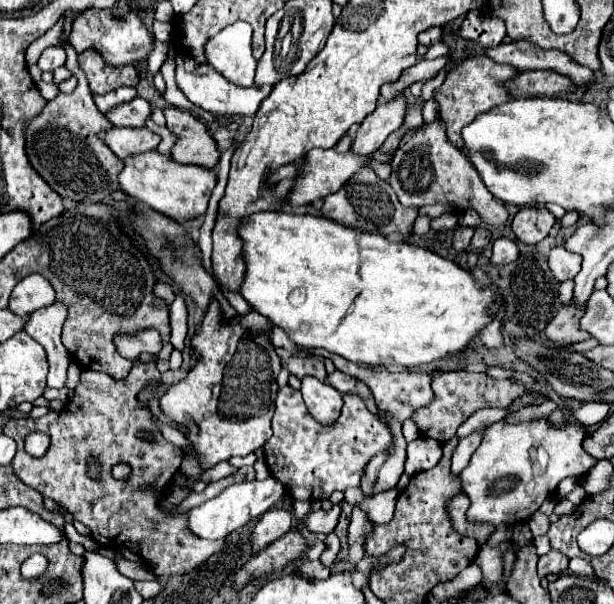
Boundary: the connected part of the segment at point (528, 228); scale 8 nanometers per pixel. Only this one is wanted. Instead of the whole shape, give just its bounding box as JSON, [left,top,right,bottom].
[511,208,555,244]

